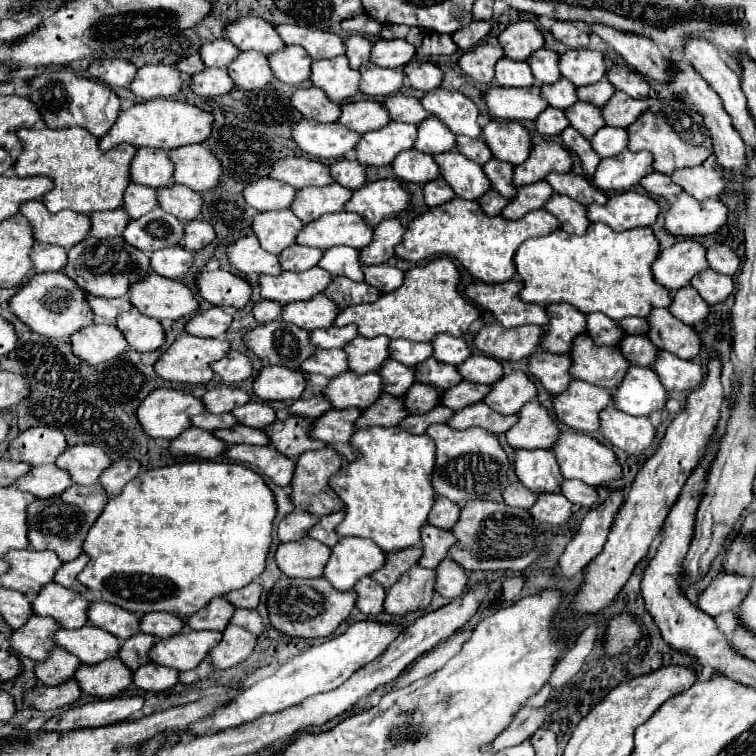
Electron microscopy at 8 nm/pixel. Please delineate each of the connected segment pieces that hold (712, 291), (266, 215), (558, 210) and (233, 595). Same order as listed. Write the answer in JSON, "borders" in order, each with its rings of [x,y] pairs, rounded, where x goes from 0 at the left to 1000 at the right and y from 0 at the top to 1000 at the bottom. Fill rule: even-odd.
{"borders":[[[[929,357],[918,370],[913,370],[913,378],[923,384],[923,389],[937,399],[937,402],[950,402],[963,394],[963,389],[971,384],[971,373],[966,365],[944,360],[944,357]]],[[[384,278],[344,280],[333,291],[333,307],[339,310],[347,328],[360,336],[370,336],[378,325],[389,323],[399,299],[402,294],[394,291]]],[[[728,259],[720,278],[730,280],[730,286],[738,291],[738,302],[751,310],[772,310],[775,299],[780,296],[775,288],[775,275],[751,259]]],[[[331,770],[325,772],[325,778],[302,783],[296,791],[304,794],[304,799],[310,799],[312,804],[339,804],[344,791],[344,775],[339,770]]]]}

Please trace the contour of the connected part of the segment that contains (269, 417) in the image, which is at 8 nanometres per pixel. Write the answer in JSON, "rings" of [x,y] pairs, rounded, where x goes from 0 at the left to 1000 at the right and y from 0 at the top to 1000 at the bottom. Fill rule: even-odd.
{"rings":[[[331,532],[331,534],[315,537],[307,548],[317,561],[331,566],[352,566],[365,556],[365,545],[349,532]]]}

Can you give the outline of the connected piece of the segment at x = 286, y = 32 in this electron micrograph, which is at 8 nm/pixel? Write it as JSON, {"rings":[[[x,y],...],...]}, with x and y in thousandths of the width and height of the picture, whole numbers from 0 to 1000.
{"rings":[[[370,32],[365,34],[365,42],[378,58],[399,61],[413,79],[426,79],[421,74],[450,74],[455,71],[455,56],[450,48],[421,40],[421,37],[405,37],[405,34],[389,34],[389,32]]]}

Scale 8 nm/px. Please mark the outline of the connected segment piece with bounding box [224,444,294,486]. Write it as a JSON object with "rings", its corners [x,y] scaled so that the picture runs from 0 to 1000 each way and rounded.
{"rings":[[[325,587],[302,590],[296,606],[341,619],[365,643],[381,643],[389,627],[389,608],[373,603],[362,590],[325,590]]]}

